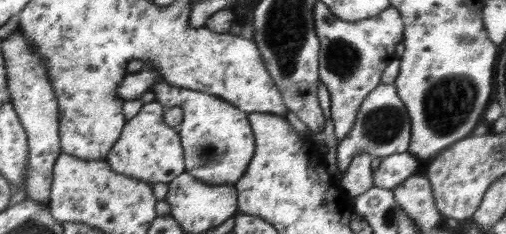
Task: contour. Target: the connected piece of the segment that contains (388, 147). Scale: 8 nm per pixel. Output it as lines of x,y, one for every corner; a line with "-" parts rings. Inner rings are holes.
379,84
361,102
355,123
337,147
337,167
344,172
351,160
360,153
377,157
408,151
411,137
410,117
403,101
399,99
394,84

